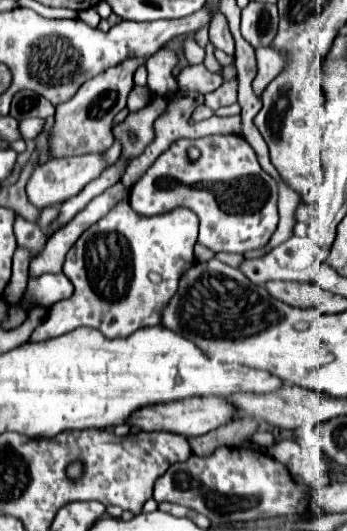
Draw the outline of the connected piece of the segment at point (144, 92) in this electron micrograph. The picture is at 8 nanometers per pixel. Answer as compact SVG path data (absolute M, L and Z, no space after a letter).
M135 86L131 90L131 94L129 94L127 108L129 108L129 112L139 112L141 108L145 108L149 104L149 100L151 100L151 90L141 88L141 86Z

